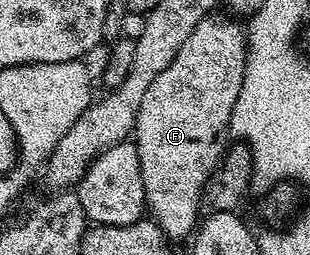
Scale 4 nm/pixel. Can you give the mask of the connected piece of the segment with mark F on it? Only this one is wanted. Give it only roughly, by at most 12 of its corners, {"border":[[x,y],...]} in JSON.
{"border":[[208,16],[149,84],[133,141],[146,209],[190,239],[247,63]]}

